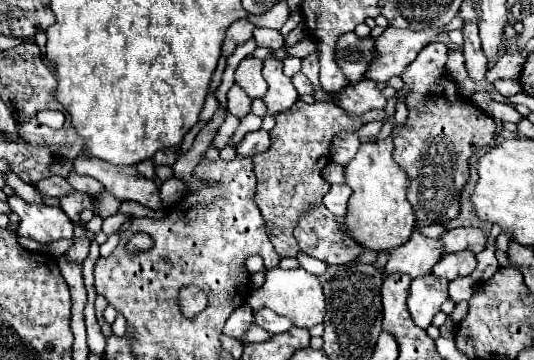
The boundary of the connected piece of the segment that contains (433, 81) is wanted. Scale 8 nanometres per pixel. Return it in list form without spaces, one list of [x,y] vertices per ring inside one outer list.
[[[445,43],[425,45],[407,71],[403,71],[405,87],[395,95],[397,101],[405,99],[409,115],[393,133],[393,159],[409,175],[407,201],[413,203],[417,221],[427,225],[445,223],[459,215],[459,197],[469,179],[469,157],[491,143],[495,135],[495,121],[471,101],[459,99],[457,83],[445,75],[445,61]]]

